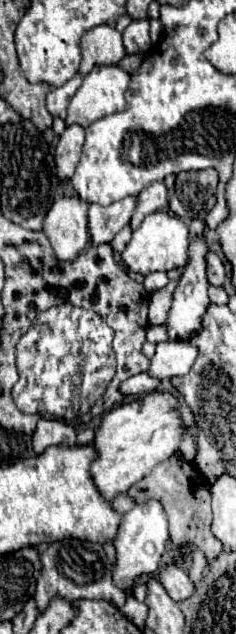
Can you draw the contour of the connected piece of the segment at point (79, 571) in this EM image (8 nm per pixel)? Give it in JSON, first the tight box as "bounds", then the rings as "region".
{"bounds":[37,539,123,613],"region":[[[63,539],[51,543],[51,547],[41,553],[43,571],[37,581],[37,609],[45,613],[53,597],[63,597],[67,601],[73,599],[103,599],[117,607],[123,607],[123,593],[111,581],[111,563],[99,543],[89,543],[81,539]]]}

